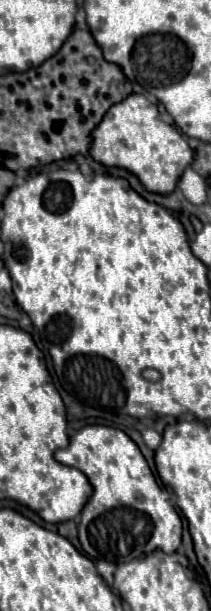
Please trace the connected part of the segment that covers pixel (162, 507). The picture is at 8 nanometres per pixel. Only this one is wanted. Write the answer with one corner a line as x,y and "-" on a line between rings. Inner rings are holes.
88,425
70,437
68,447
54,451
54,459
60,461
62,465
68,465
68,467
82,471
88,477
90,485
94,487
92,497
88,499
88,503
82,509
82,519
78,525
80,545
92,561
104,559
110,563
118,563
122,559
122,563
126,563
126,561
140,557
142,553
150,553
156,549
160,549
164,553
174,553
180,547
182,521
176,513
176,507
170,499
170,493
158,487
158,483
156,483
146,459
142,457
140,449
124,431
114,429
114,427
106,427
106,425

